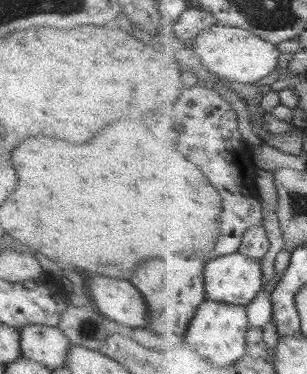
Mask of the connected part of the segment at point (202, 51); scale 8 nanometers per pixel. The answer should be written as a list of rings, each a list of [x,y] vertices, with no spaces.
[[[219,24],[202,31],[192,47],[200,55],[203,65],[228,83],[253,84],[268,77],[278,67],[278,59],[282,55],[276,44],[265,41],[250,31]]]

